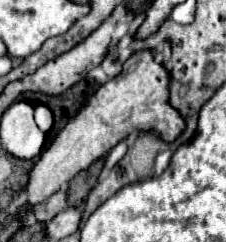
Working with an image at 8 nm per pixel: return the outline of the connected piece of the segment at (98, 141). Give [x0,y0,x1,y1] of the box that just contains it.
[17,50,185,206]

